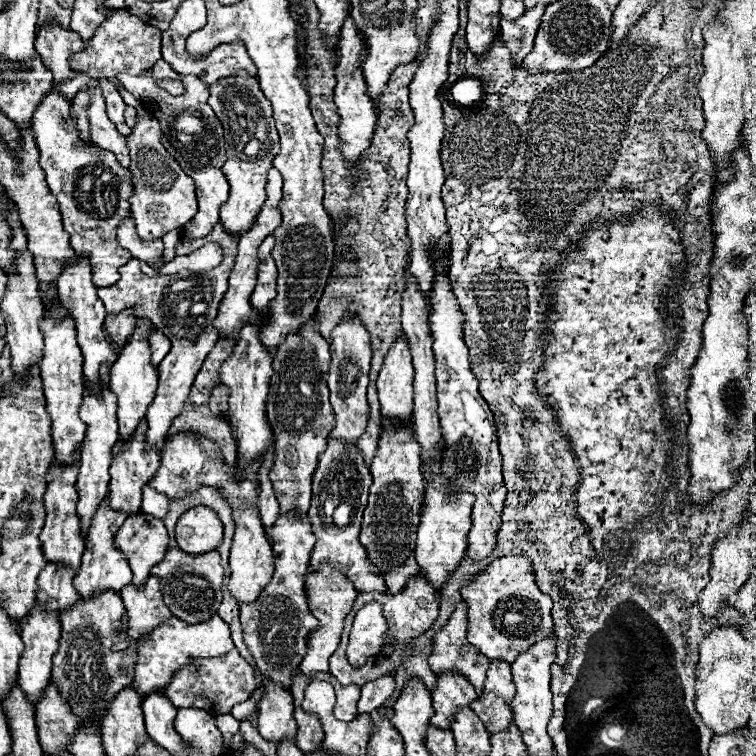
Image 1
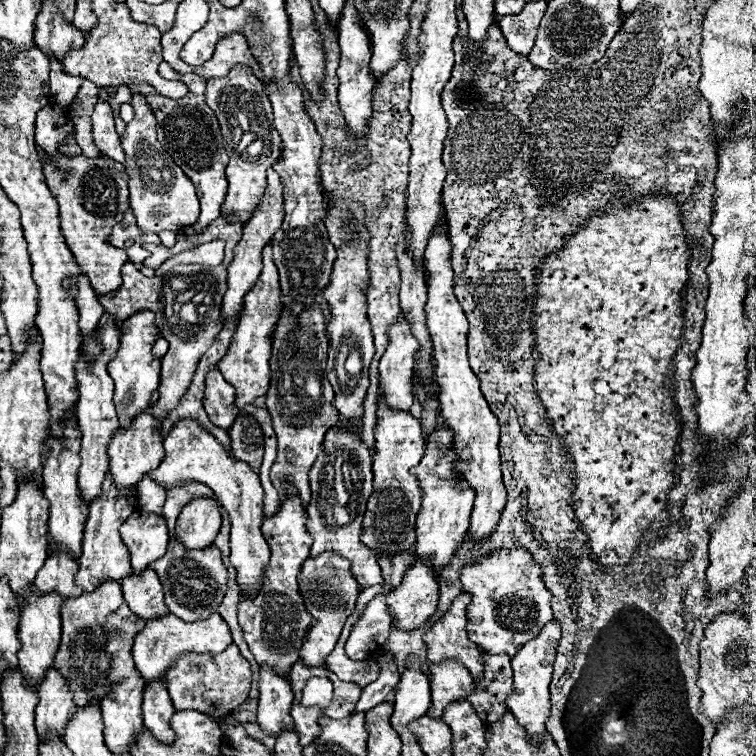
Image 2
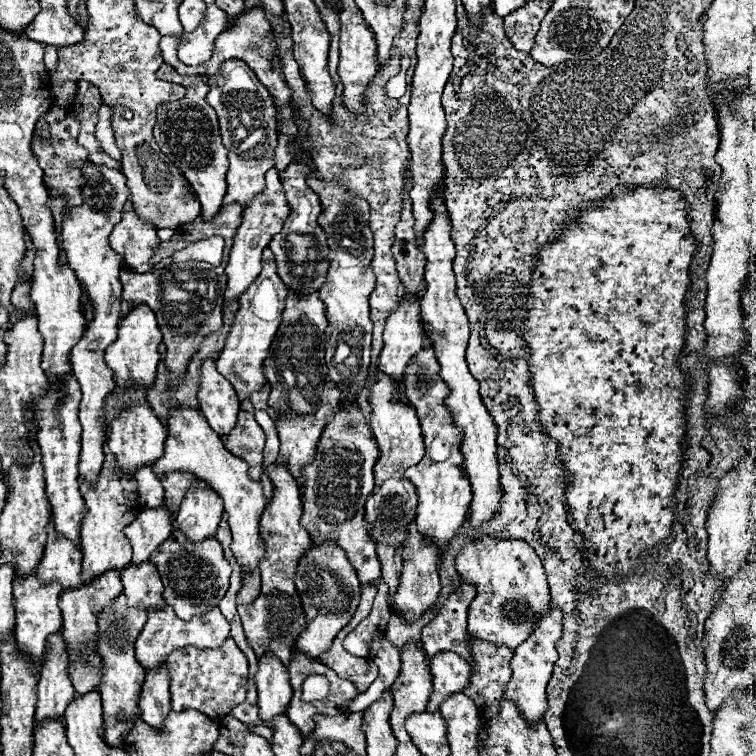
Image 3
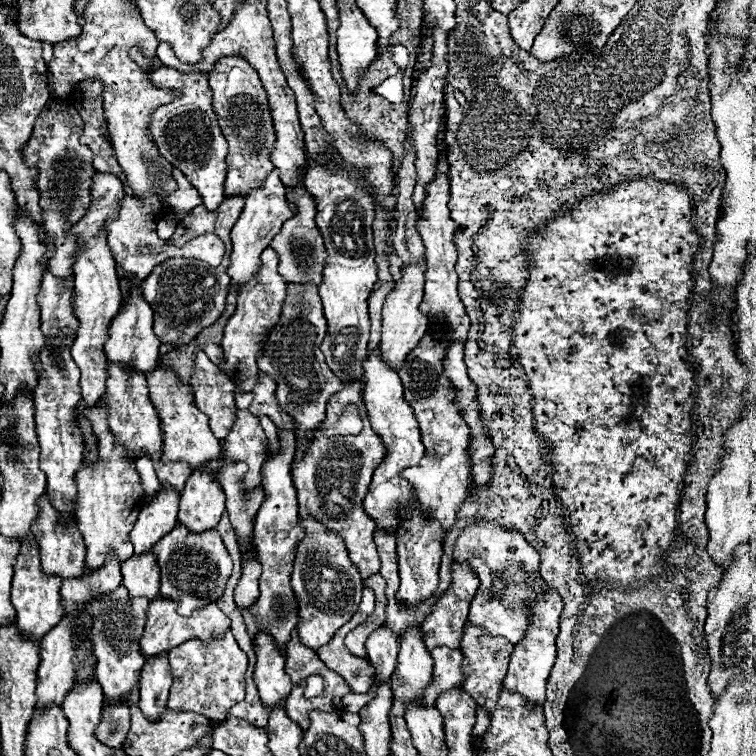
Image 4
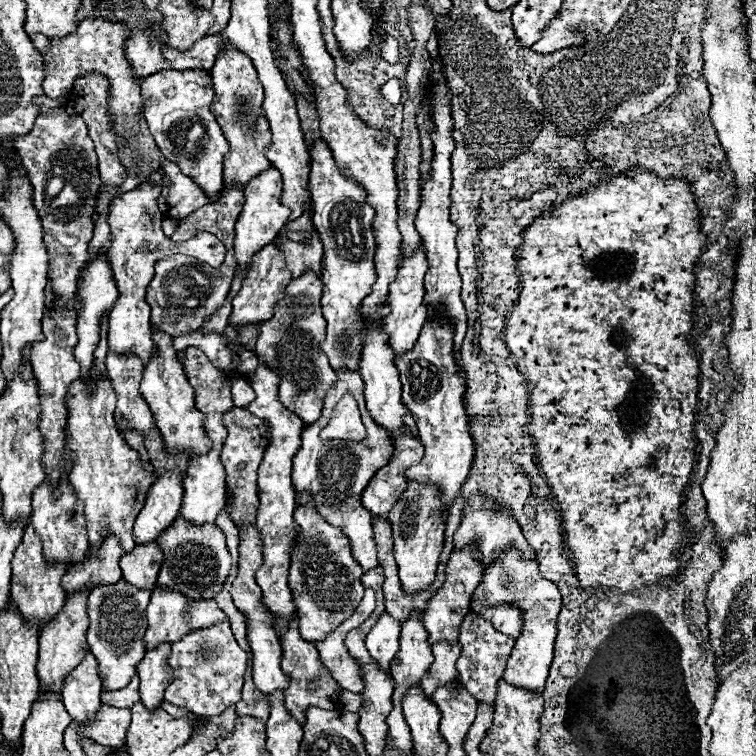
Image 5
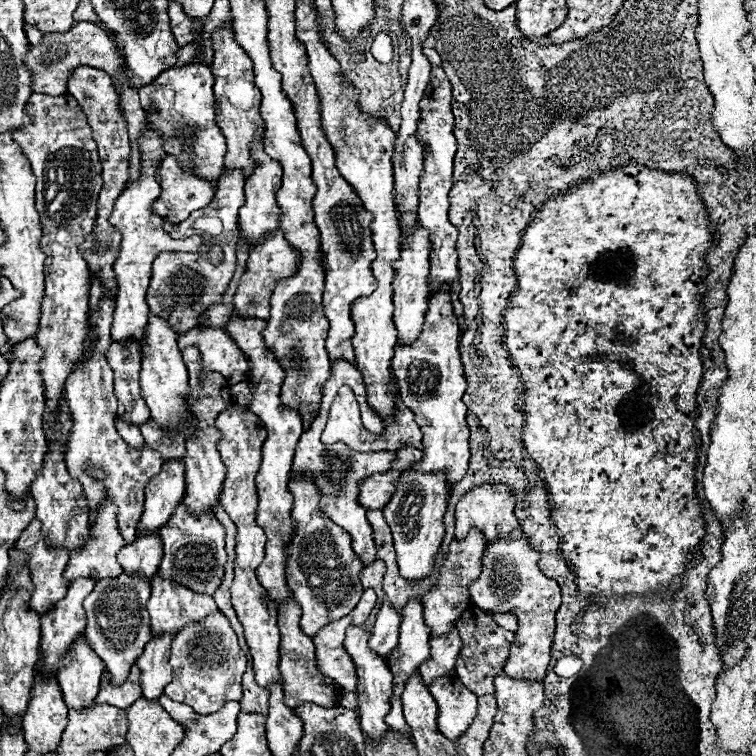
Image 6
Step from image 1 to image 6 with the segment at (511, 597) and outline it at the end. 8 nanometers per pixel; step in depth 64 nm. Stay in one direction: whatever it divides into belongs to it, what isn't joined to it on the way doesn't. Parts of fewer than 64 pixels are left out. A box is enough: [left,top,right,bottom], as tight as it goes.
[456,484,520,632]

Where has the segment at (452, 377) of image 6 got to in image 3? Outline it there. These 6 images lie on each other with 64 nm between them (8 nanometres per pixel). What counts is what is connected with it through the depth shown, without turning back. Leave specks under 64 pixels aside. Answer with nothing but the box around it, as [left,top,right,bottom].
[404,348,472,556]

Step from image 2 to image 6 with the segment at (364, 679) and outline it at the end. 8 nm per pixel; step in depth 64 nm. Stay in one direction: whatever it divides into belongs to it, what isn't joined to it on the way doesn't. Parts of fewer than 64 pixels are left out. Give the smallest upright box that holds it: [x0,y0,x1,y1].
[312,590,366,692]

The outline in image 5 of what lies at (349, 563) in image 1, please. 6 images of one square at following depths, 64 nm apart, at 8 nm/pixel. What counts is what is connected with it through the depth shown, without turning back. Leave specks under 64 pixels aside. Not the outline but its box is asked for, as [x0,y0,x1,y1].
[292,372,394,572]

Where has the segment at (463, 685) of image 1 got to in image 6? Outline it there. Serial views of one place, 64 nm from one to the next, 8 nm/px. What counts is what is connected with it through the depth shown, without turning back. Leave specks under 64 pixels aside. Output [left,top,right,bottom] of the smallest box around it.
[420,630,462,686]

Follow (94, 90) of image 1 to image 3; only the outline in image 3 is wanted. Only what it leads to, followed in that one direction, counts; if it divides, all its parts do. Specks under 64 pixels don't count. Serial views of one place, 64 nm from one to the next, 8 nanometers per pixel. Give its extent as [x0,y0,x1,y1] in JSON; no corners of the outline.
[96,104,121,160]

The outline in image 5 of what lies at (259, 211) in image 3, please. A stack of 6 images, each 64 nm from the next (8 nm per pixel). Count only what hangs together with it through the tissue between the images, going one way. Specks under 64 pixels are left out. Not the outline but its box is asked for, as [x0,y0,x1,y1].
[234,168,290,274]

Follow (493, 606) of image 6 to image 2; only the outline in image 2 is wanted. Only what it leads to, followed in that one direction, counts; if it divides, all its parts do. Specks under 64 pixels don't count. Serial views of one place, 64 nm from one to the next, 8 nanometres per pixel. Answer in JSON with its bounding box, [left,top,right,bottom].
[508,622,560,744]

